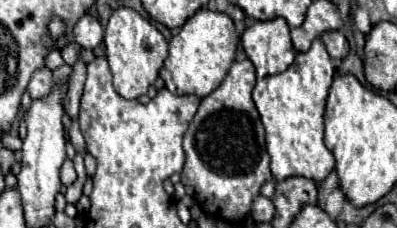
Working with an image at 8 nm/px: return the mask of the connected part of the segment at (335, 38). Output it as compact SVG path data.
M328 31L320 39L324 41L324 45L326 45L326 49L328 49L328 53L330 53L332 59L340 61L340 59L346 57L346 53L348 53L348 41L346 41L346 37L340 31Z

